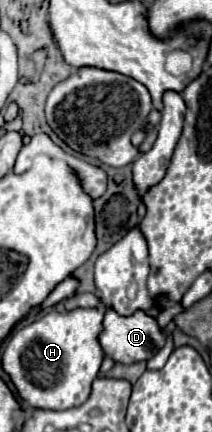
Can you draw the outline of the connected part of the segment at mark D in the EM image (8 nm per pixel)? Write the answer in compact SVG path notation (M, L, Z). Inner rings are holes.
M107 308L103 326L105 326L105 330L99 336L101 348L109 358L113 358L119 364L135 364L135 362L141 362L141 360L149 360L167 342L167 330L159 328L157 320L153 316L149 316L145 310L137 310L131 316L121 316L113 308Z

